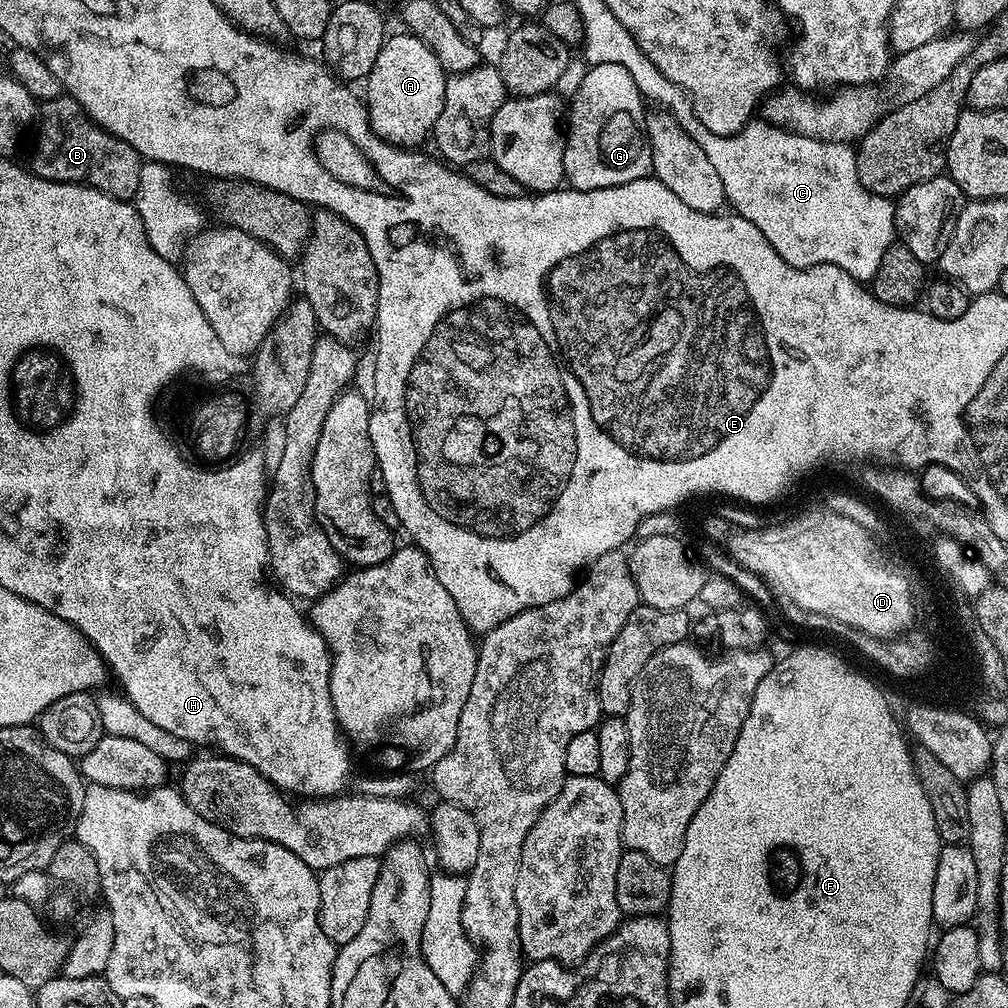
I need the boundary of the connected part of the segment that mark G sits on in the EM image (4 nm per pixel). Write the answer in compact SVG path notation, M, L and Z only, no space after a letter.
M614 62L593 64L587 70L589 72L581 80L579 77L570 97L564 141L564 178L579 192L622 186L652 171L652 151L646 131L646 101L640 95L634 78L630 78L630 70L626 70L626 66L614 66Z

